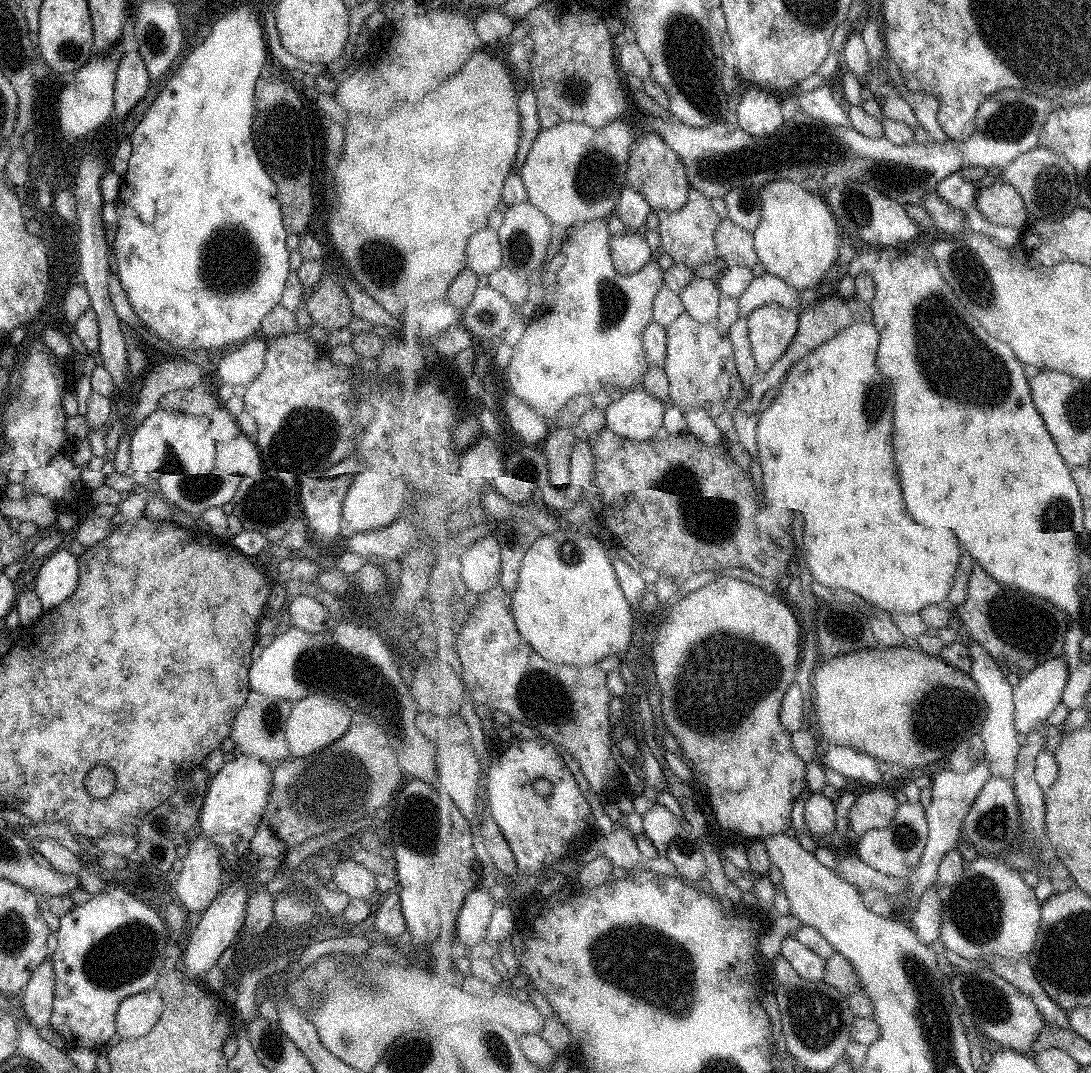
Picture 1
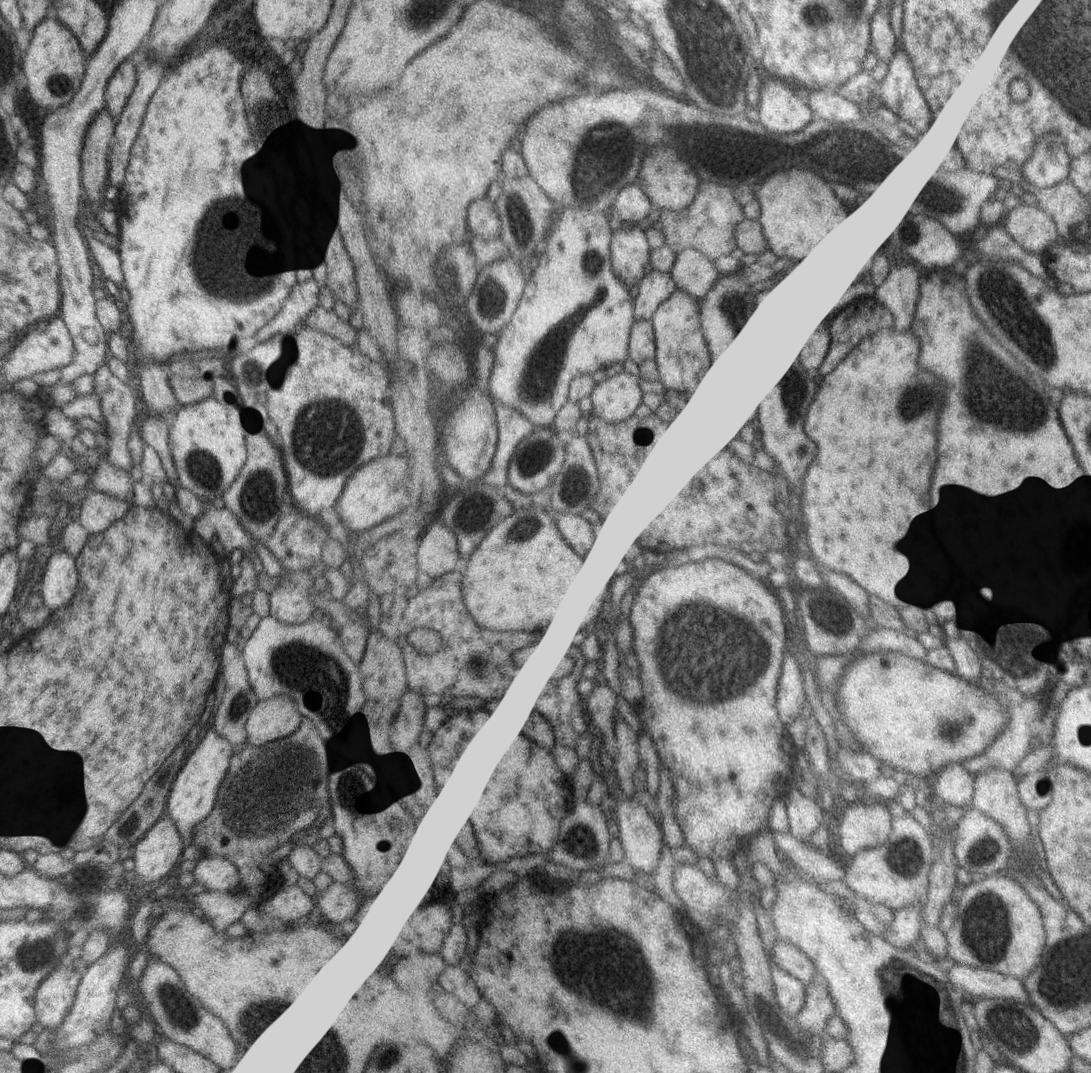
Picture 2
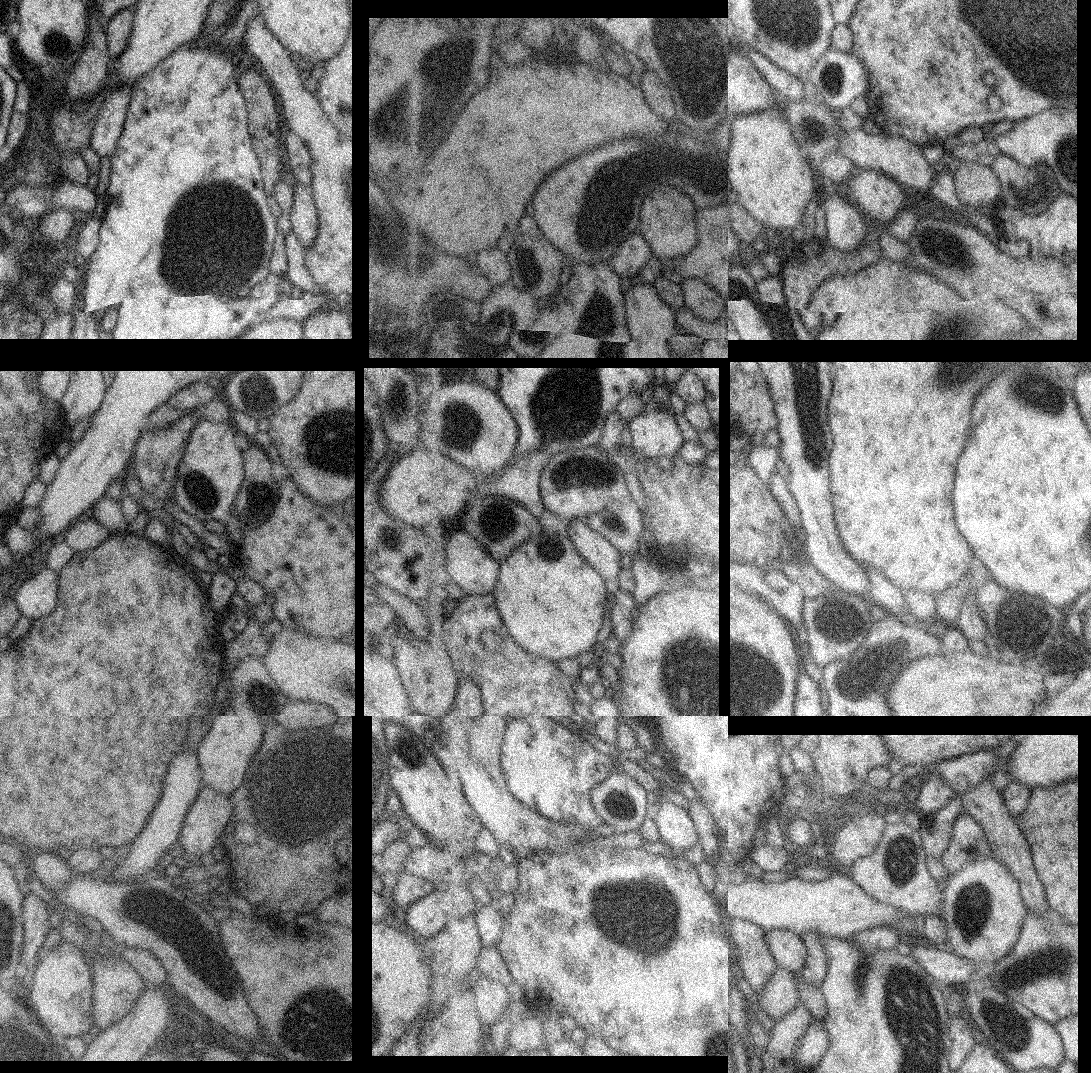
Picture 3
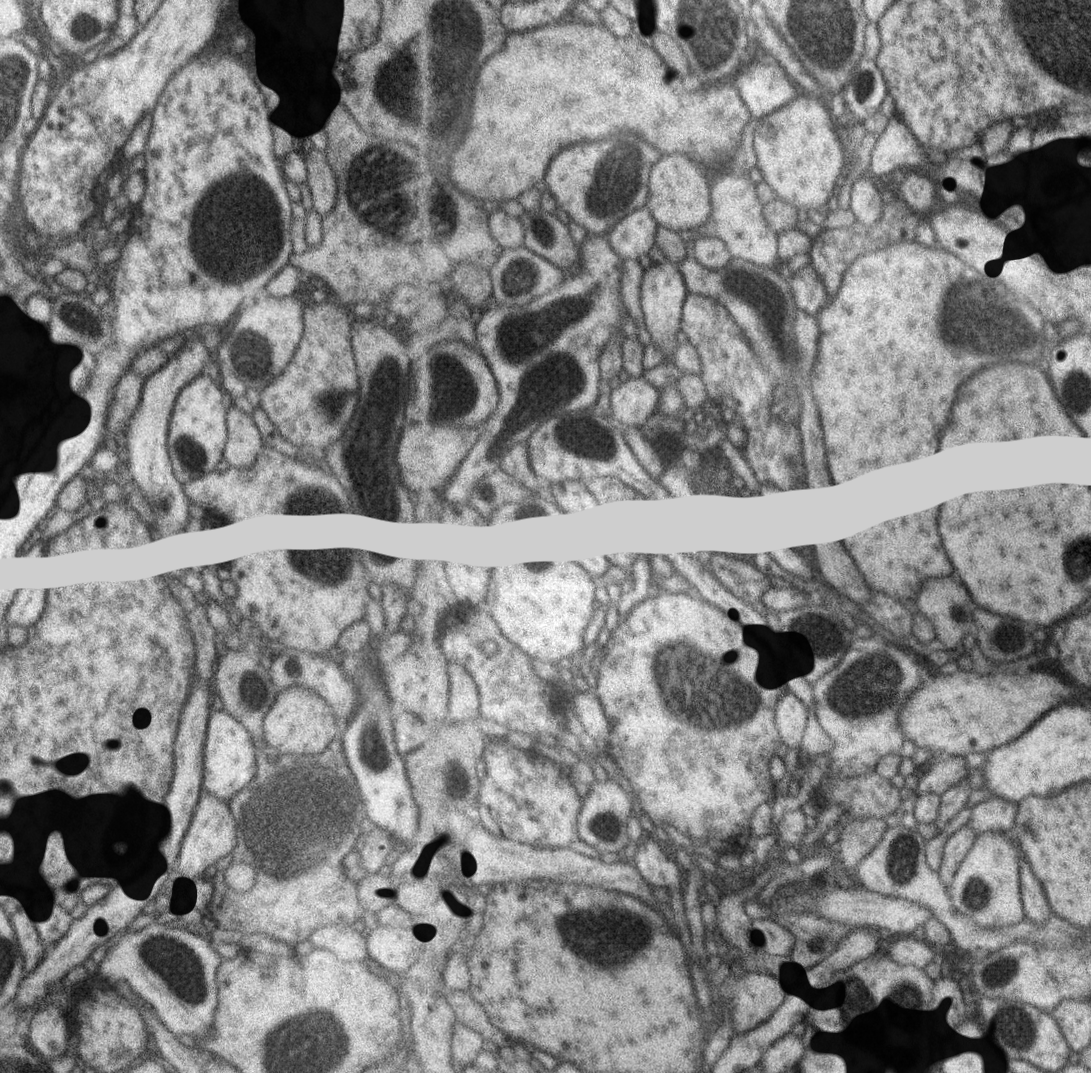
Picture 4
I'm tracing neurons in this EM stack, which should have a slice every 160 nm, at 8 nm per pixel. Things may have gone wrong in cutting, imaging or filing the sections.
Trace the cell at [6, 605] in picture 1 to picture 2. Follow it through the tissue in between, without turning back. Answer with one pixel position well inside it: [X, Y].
[4, 580]

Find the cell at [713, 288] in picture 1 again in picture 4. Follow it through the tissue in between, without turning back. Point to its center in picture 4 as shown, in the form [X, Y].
[711, 252]

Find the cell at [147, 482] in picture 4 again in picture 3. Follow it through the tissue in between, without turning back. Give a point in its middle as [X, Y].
[157, 453]

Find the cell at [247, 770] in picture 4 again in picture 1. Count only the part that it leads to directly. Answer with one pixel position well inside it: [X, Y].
[237, 796]

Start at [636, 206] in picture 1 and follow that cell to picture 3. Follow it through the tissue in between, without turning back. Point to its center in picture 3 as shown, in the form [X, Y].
[633, 256]

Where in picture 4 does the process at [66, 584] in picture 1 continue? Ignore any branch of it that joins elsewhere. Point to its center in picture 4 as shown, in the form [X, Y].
[25, 609]

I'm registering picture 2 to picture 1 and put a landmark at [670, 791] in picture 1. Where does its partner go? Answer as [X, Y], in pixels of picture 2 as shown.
[651, 778]

